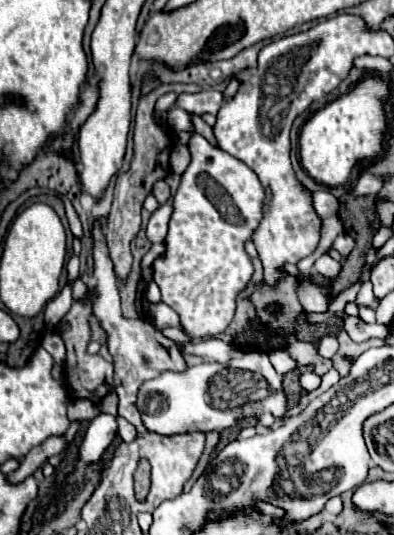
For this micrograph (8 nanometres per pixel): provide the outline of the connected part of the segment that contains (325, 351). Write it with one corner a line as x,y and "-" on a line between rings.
325,336
319,340
319,354
325,358
333,358
335,352
339,350
339,340
337,336

